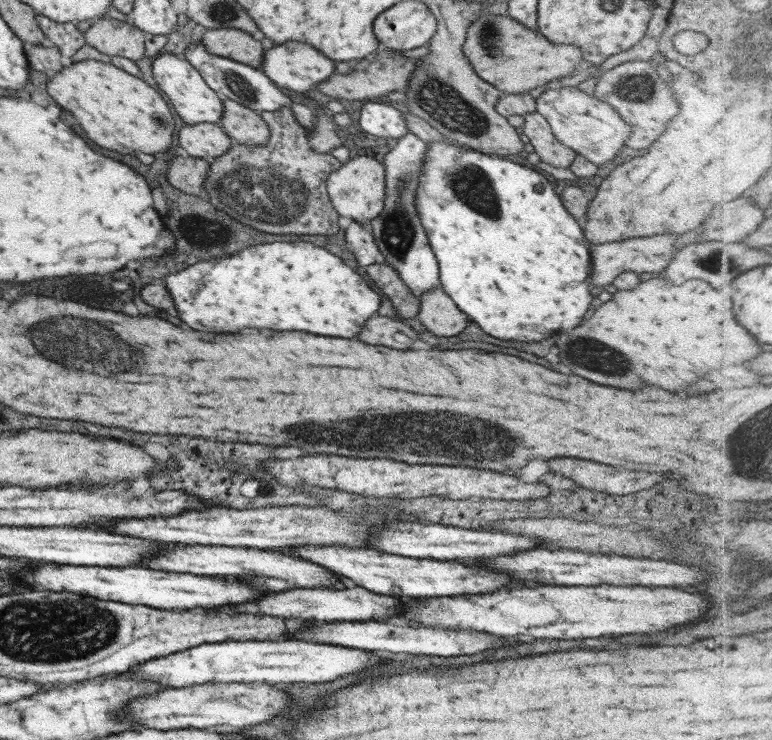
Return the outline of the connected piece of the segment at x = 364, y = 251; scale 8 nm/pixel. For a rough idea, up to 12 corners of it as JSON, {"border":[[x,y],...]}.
{"border":[[368,224],[345,230],[349,249],[362,267],[385,262]]}

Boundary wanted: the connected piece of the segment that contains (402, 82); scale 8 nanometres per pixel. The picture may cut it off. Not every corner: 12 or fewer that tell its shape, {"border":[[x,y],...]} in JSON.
{"border":[[381,48],[314,86],[337,100],[404,91],[415,59]]}

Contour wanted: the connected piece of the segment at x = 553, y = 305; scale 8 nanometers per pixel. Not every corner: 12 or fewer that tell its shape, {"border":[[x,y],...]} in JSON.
{"border":[[427,143],[440,286],[538,342],[592,304],[590,244],[540,170]]}

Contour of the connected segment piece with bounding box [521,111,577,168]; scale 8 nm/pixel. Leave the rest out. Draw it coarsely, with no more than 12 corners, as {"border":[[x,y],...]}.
{"border":[[535,111],[521,127],[529,149],[552,166],[569,168],[577,154]]}

